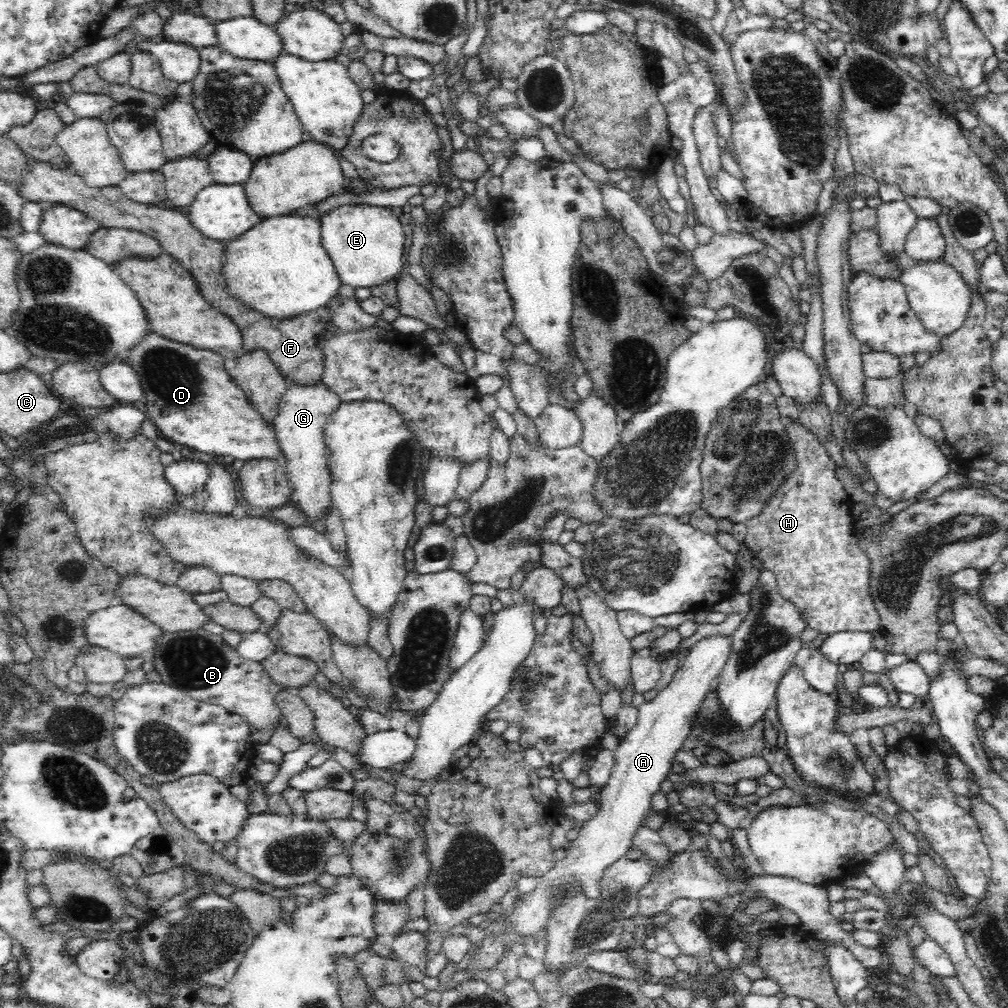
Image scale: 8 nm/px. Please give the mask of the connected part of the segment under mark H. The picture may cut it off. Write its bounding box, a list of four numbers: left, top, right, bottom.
[744,418,880,635]

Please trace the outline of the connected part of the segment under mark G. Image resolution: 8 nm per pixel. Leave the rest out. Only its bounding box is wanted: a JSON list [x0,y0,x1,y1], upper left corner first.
[271,381,339,522]

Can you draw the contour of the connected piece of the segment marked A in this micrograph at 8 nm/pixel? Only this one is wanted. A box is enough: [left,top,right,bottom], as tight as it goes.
[468,636,732,970]

